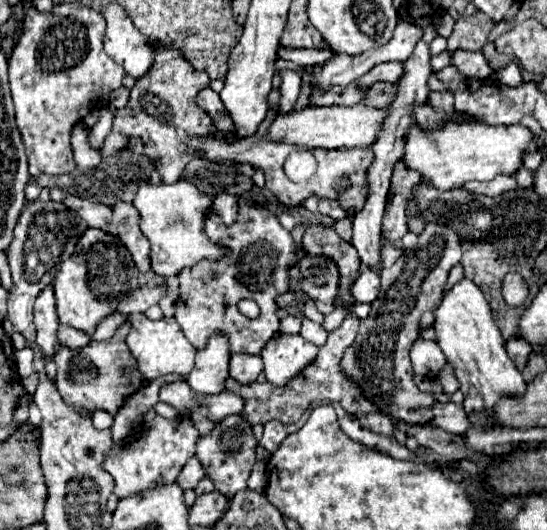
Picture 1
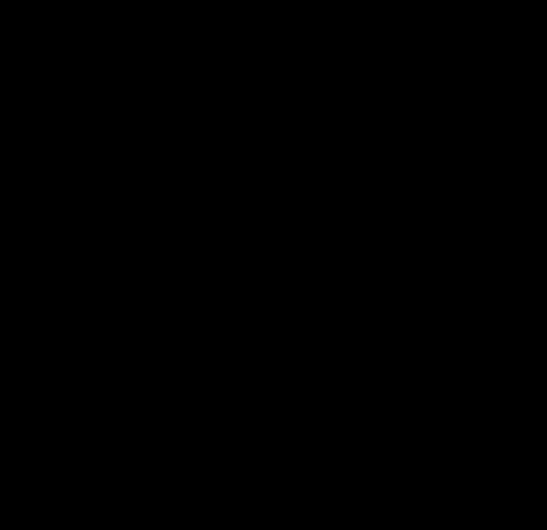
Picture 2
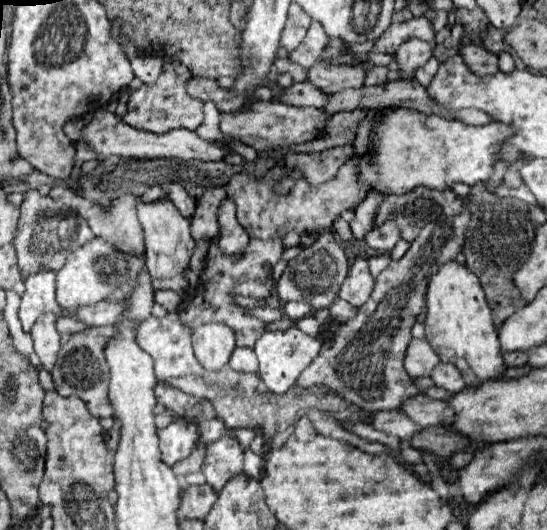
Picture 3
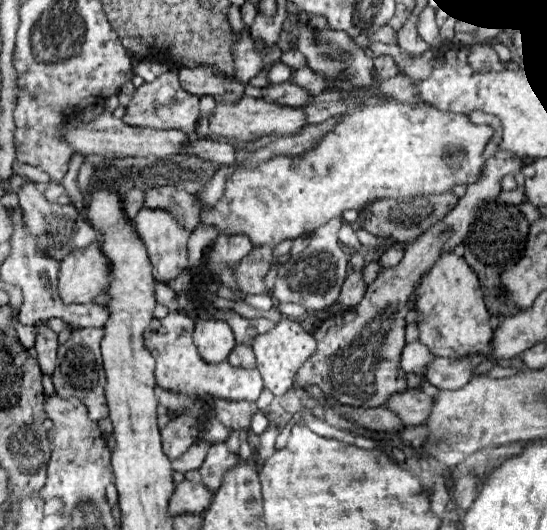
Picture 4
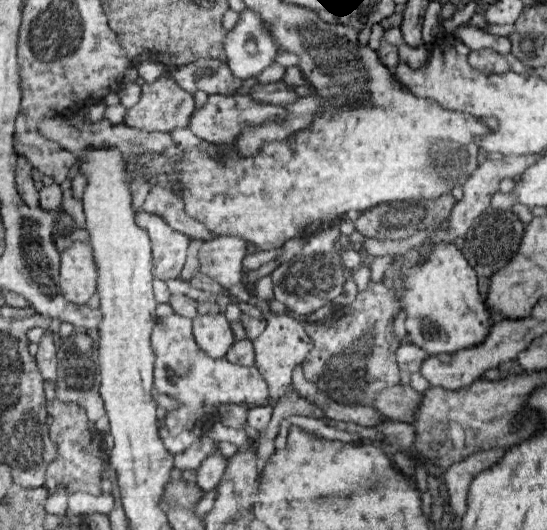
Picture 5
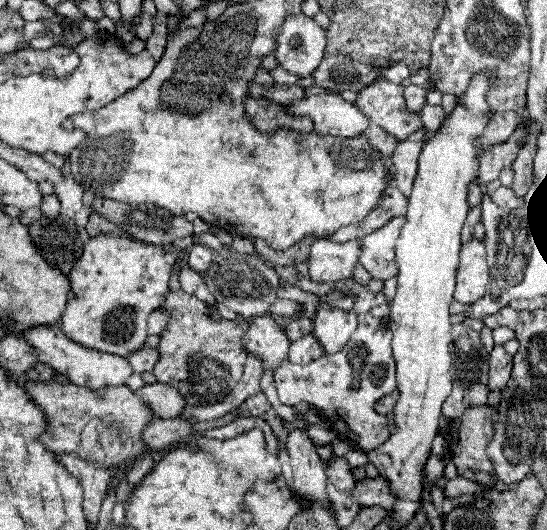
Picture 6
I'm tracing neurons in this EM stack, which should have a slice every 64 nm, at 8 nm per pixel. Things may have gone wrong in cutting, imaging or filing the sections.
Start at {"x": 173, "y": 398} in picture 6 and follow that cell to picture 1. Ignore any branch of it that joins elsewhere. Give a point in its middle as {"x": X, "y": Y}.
{"x": 451, "y": 417}

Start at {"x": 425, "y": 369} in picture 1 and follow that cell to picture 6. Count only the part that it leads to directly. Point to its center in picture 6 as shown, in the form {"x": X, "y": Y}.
{"x": 143, "y": 361}

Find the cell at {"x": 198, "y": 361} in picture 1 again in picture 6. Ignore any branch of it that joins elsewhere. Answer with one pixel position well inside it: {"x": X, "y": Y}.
{"x": 332, "y": 328}

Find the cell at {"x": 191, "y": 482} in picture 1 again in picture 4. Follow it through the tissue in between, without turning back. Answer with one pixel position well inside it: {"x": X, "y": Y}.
{"x": 194, "y": 458}

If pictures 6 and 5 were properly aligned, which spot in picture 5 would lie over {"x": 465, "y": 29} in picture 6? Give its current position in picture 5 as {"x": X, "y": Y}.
{"x": 81, "y": 29}

